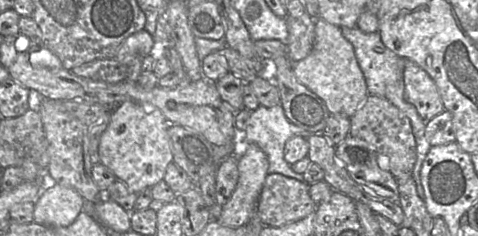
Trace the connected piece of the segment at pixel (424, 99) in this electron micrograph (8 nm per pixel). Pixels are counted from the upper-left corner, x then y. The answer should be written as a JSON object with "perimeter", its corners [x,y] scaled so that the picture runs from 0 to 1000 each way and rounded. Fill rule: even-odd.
{"perimeter":[[[847,258],[843,301],[847,419],[891,517],[929,470],[923,398],[897,314],[864,258]]]}

